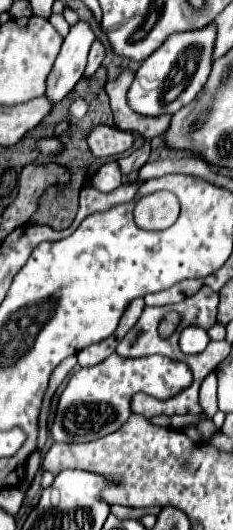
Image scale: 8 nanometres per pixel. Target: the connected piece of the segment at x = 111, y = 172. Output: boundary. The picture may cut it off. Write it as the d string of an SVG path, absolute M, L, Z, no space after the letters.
M110 161L110 163L104 163L96 175L92 177L90 185L102 193L110 193L114 191L116 187L122 185L122 173L118 171L118 163L116 161Z

